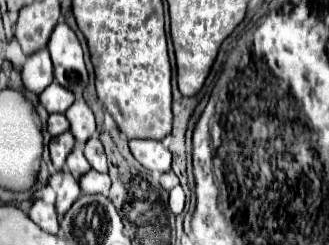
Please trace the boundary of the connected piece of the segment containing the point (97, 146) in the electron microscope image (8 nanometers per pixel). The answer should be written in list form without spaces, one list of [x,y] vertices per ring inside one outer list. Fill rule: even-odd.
[[[92,136],[92,138],[86,142],[84,156],[86,156],[86,160],[90,162],[90,166],[92,166],[94,170],[106,172],[106,154],[104,154],[104,146],[102,146],[102,142],[98,140],[98,136]]]

